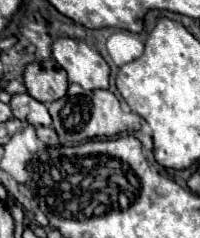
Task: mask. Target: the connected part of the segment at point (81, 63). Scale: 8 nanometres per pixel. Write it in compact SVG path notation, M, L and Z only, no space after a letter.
M58 38L52 46L52 56L66 70L70 82L76 82L86 90L108 88L110 66L100 56L100 52L90 48L86 42L74 38Z

